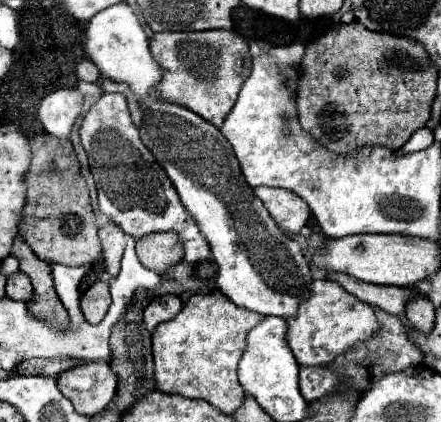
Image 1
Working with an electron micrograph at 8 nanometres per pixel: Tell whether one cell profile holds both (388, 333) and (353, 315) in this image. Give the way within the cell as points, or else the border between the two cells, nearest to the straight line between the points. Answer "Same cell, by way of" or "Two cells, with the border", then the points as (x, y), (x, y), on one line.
Two cells, with the border (343, 355), (354, 346), (357, 346), (359, 343), (365, 343), (365, 341), (372, 339), (373, 335), (377, 334), (380, 323), (375, 315), (375, 308)

